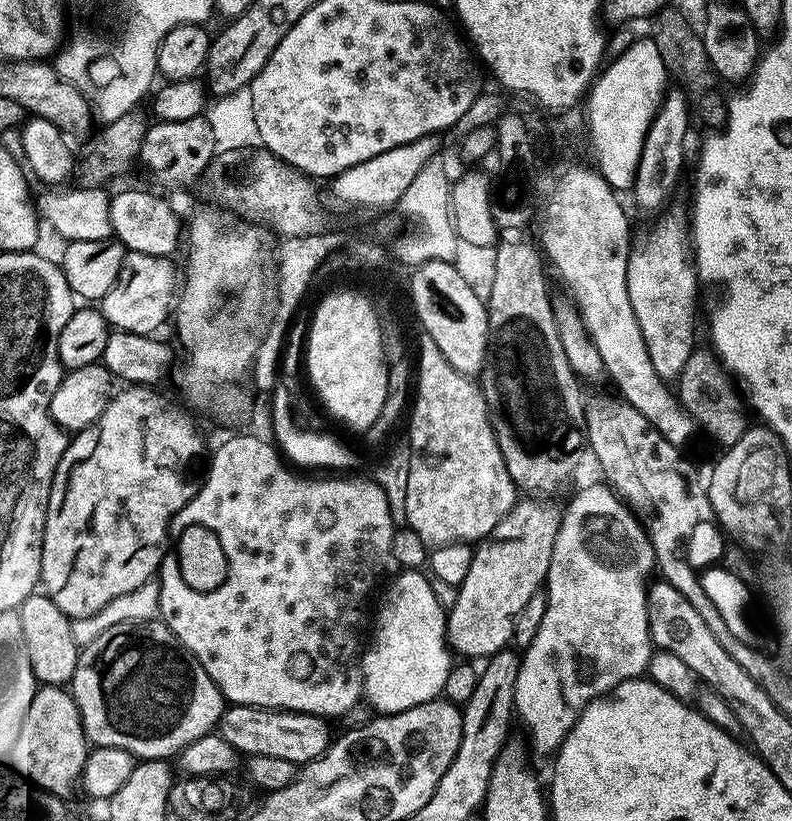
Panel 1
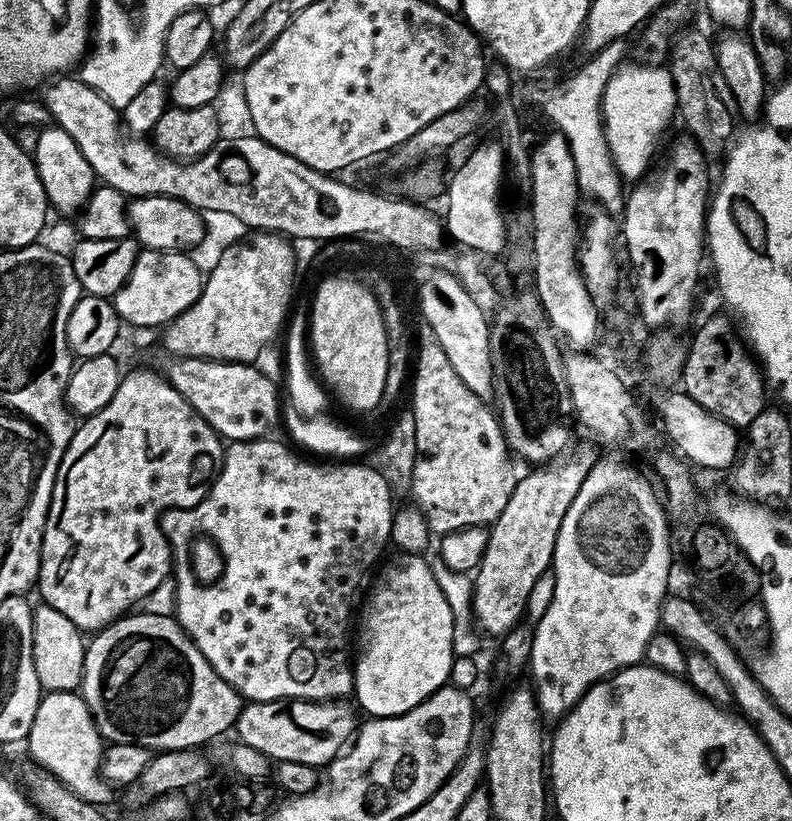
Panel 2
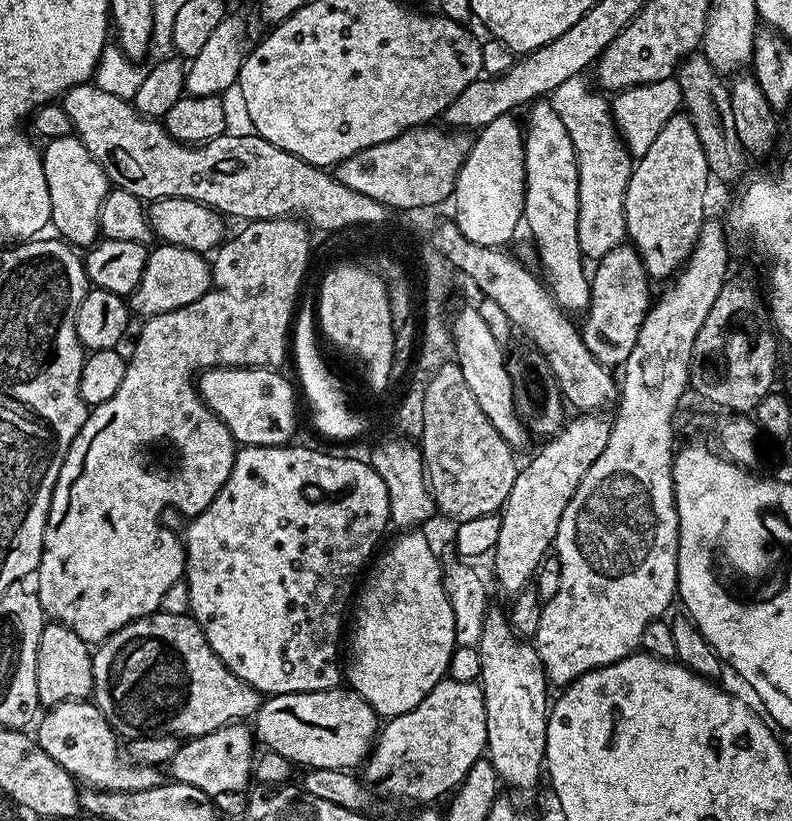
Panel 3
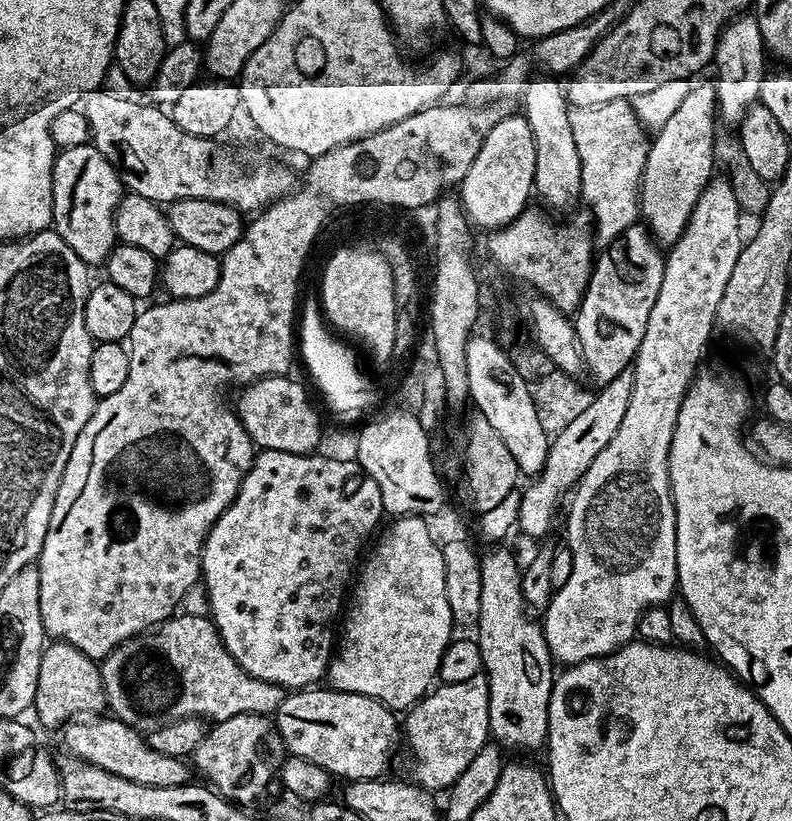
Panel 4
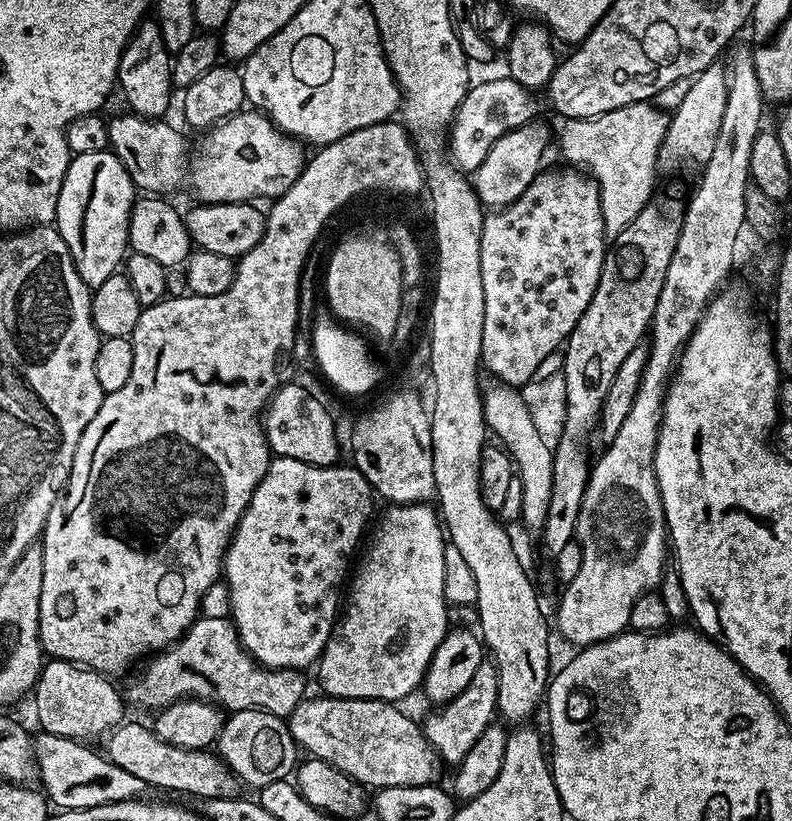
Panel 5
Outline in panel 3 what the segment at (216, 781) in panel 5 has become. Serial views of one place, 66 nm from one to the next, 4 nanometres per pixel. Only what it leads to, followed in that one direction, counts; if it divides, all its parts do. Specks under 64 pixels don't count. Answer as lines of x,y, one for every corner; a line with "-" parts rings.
67,700
49,707
44,717
39,717
34,728
36,741
75,778
81,785
98,788
102,792
133,792
150,790
162,783
159,767
129,762
122,755
122,744
116,731
106,722
106,718
88,700

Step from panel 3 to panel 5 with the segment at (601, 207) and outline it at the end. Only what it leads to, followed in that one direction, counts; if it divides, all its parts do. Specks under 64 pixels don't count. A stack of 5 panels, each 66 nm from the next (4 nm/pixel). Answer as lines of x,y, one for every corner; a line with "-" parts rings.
644,102
627,104
618,110
610,110
601,116
572,118
567,121
564,133
560,136
560,148
569,165
583,170
591,176
600,188
600,205
604,219
605,237
615,238
634,222
634,218
653,199
652,179
658,176
658,144
652,141
652,116
648,113
649,105

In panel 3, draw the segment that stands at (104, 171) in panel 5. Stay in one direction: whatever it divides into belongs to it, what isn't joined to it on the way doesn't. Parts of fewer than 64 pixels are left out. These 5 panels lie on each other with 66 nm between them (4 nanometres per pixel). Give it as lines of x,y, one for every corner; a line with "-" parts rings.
75,135
48,140
45,145
42,148
42,159
46,186
50,186
51,227
57,228
61,232
57,233
69,245
87,250
97,243
100,236
102,202
108,197
110,191
108,175
104,173
102,166
98,166
90,150
86,150
84,143
76,139

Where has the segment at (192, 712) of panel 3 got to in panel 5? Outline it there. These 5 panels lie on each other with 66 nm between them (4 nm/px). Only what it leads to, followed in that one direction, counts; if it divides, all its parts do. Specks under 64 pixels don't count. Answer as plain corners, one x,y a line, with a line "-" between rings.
201,615
176,643
155,653
144,666
144,673
132,692
151,710
163,710
181,698
195,698
219,704
229,713
261,708
287,718
306,696
305,673
295,668
266,668
256,663
240,647
236,625
228,618

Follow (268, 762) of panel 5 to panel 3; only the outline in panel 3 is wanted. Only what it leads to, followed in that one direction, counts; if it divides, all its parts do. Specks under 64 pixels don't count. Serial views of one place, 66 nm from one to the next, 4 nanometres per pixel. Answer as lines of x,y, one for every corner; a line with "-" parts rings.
233,722
210,734
185,739
166,766
167,771
172,771
171,779
177,784
198,786
198,790
213,798
224,796
227,792
244,792
253,783
254,757
258,752
253,729
246,725

